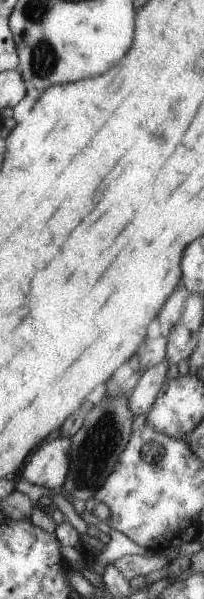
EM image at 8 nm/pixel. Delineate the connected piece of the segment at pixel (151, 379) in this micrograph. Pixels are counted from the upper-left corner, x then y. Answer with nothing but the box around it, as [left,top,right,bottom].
[129,358,169,417]

